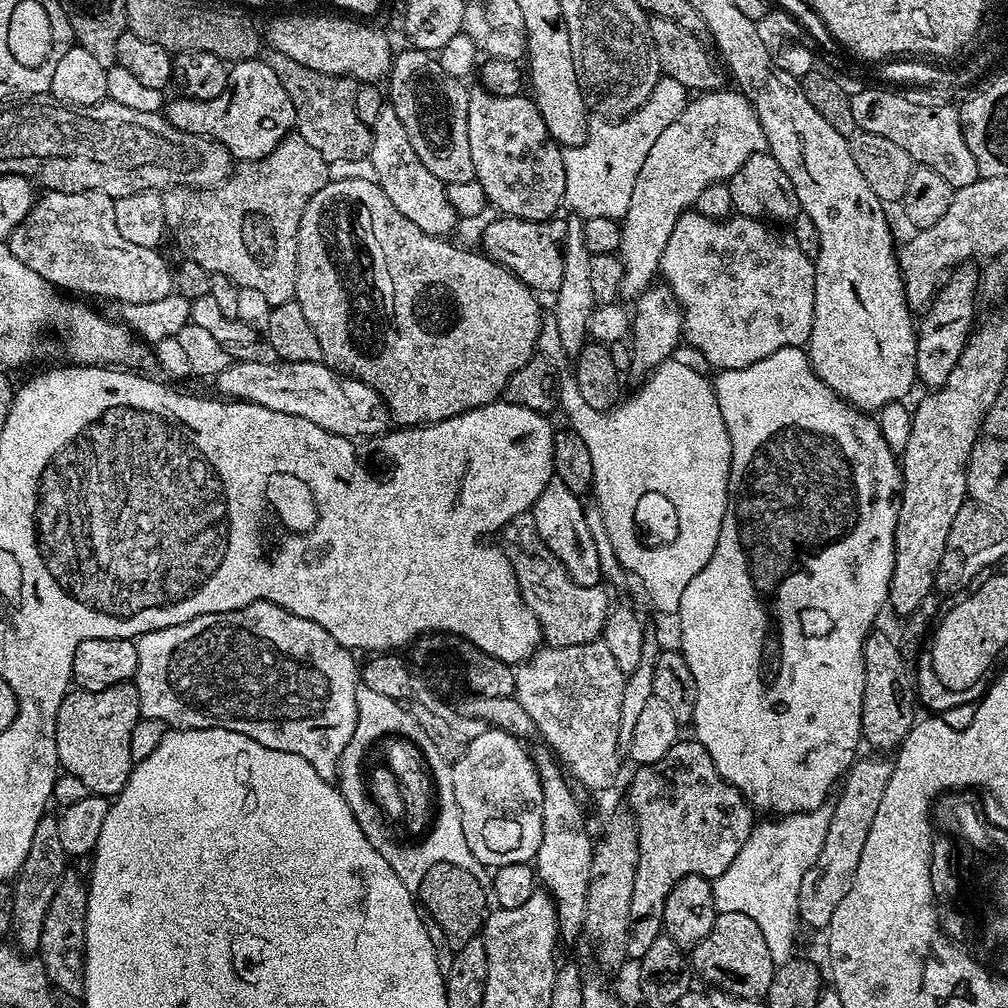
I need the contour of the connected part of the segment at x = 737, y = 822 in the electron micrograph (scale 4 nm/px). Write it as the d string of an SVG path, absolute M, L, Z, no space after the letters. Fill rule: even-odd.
M695 738L677 739L676 745L658 762L641 764L628 784L630 815L636 821L640 857L637 860L634 894L630 898L630 930L628 931L628 960L639 961L650 950L650 942L661 935L664 922L664 903L672 887L687 876L715 880L738 858L738 850L750 838L754 827L754 809L744 793L728 784L718 774L710 754Z

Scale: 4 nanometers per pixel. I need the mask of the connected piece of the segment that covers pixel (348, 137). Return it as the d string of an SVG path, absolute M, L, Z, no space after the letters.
M349 79L346 86L340 84L338 88L332 88L332 92L318 94L310 98L314 102L304 102L296 111L298 135L306 142L310 142L310 146L314 146L314 150L318 150L318 154L322 154L324 160L329 162L362 160L372 151L373 129L365 124L364 119L358 114L355 93L355 85Z

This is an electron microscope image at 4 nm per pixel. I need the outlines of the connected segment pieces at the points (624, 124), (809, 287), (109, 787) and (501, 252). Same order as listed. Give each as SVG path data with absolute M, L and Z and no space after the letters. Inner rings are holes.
M661 75L654 86L652 96L630 116L623 117L619 122L593 123L588 129L588 140L577 148L564 148L564 169L566 170L566 190L564 191L564 204L575 215L583 218L611 217L613 220L623 221L626 210L630 210L630 194L634 194L634 182L638 178L638 170L642 170L642 162L646 162L646 154L650 154L650 146L658 142L658 134L682 114L690 99L689 89L682 86L682 82L673 76Z
M689 210L678 218L670 242L662 250L658 272L664 275L672 291L671 299L678 305L683 339L700 350L713 369L745 368L783 348L807 345L812 333L816 277L813 261L796 244L785 237L784 241L767 226L763 219L737 214L713 218Z
M135 683L115 684L97 692L69 691L56 715L56 749L60 759L59 767L67 775L77 776L88 787L89 793L115 797L116 793L124 788L124 783L128 781L128 776L134 767L131 756L131 734L135 724L140 720L140 703Z
M501 215L500 220L491 219L486 230L480 235L478 244L483 255L489 260L508 269L513 276L537 294L555 294L558 286L562 286L562 236L555 228L555 223L539 220L519 220L517 216Z

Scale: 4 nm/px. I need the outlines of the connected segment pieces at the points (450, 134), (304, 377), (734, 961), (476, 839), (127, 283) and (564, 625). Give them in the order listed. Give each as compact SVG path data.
M405 47L405 52L397 51L392 61L392 100L390 106L398 114L414 154L430 170L430 164L440 164L448 156L456 156L454 132L462 116L462 124L468 124L468 102L460 102L460 96L468 96L469 89L461 81L454 79L440 68L439 59L418 48Z
M242 360L229 363L226 370L222 370L214 377L217 384L224 392L229 392L231 399L236 402L247 402L257 404L266 410L274 410L282 414L290 414L298 418L306 418L314 422L319 428L327 432L337 432L339 436L349 438L379 438L389 431L390 413L387 402L360 380L354 380L333 372L323 362L277 362L267 364L266 362L250 362Z
M717 912L710 934L691 949L690 964L698 976L700 971L701 978L713 984L713 989L750 1000L767 997L774 971L774 961L766 946L766 938L762 938L762 930L741 912Z
M488 726L478 737L466 744L460 757L452 764L454 798L458 802L458 810L462 814L462 831L466 834L466 842L474 854L474 858L478 858L478 862L488 870L495 870L511 864L529 863L535 857L538 846L542 842L542 786L540 785L540 775L537 774L536 765L533 764L529 753L527 751L524 753L520 743L521 741L513 736L511 732L503 732L500 728Z
M49 191L35 201L31 212L7 237L8 249L34 274L49 284L77 288L92 296L105 296L135 306L158 302L174 292L174 274L155 248L126 242L114 222L113 197L101 192Z
M561 560L558 561L558 574L554 576L540 573L539 569L531 569L517 571L515 579L525 607L542 629L543 639L551 647L578 646L597 639L603 633L610 611L603 587L578 586Z

